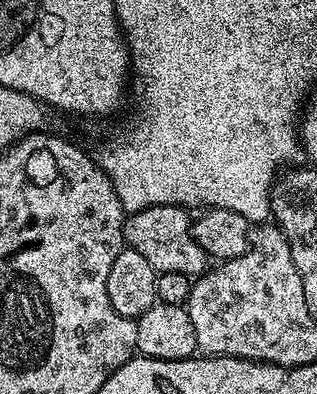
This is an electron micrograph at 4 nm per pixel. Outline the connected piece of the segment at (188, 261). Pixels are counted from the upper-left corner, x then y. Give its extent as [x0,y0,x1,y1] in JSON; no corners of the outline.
[123,205,209,279]

